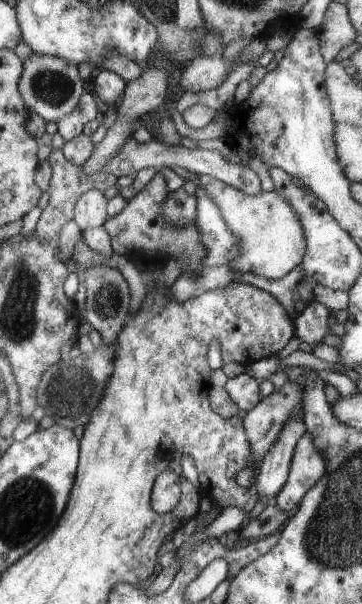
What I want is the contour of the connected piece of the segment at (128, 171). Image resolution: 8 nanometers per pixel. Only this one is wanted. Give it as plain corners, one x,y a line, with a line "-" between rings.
128,137
122,146
108,159
108,162
103,164
100,171
111,174
118,178
119,176
129,176
131,179
135,176
136,172
142,168
152,166
156,170
162,166
178,166
190,173
199,175
208,175
215,177
216,180
223,182
227,185
232,185
234,188
240,189
240,192
247,193
248,195
257,196
263,192
260,189
260,181
258,176
250,167
243,166
242,164
230,163
218,151
209,149
189,149
181,145
169,147
156,139
151,138
148,142
138,142
134,137

